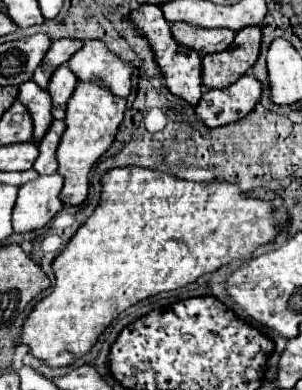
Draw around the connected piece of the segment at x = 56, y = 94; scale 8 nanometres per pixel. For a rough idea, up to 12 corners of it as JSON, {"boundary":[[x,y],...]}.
{"boundary":[[67,65],[53,73],[47,91],[53,99],[53,119],[65,117],[65,105],[77,77]]}

